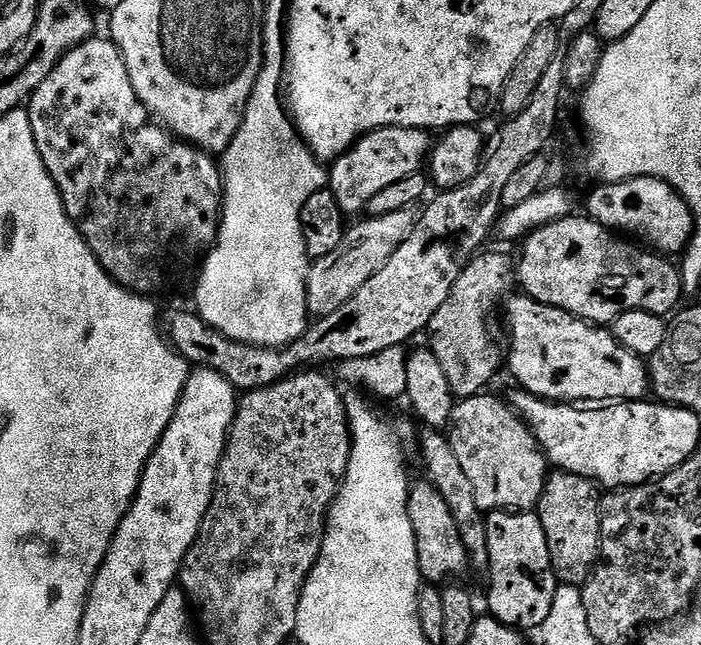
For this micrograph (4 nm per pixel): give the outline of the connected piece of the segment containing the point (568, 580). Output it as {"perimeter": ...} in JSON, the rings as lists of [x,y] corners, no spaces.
{"perimeter":[[[553,471],[544,482],[538,515],[550,550],[552,573],[560,584],[584,585],[600,559],[600,497],[593,481],[569,472]]]}

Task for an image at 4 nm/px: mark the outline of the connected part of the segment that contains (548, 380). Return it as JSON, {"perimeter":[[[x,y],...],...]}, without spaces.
{"perimeter":[[[517,294],[509,302],[508,324],[512,327],[508,368],[529,396],[553,402],[631,402],[641,399],[649,391],[645,361],[625,351],[613,339],[611,331],[603,327],[590,324],[587,320],[578,320],[566,310],[540,304],[523,294]]]}

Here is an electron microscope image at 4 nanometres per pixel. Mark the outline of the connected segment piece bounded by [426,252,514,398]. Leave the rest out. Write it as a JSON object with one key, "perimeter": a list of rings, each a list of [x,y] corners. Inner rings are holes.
{"perimeter":[[[496,252],[485,256],[476,254],[460,269],[460,276],[454,282],[446,302],[438,306],[428,322],[426,337],[427,347],[434,354],[446,382],[450,384],[453,397],[467,398],[479,396],[484,388],[496,376],[496,356],[488,347],[492,340],[488,337],[488,315],[492,312],[492,303],[507,290],[513,287],[514,276],[510,271],[510,260]]]}

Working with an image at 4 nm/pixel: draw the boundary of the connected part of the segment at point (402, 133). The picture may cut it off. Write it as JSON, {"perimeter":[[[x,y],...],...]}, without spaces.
{"perimeter":[[[379,128],[373,132],[365,132],[351,148],[346,149],[335,160],[331,161],[327,187],[334,194],[340,211],[345,214],[351,212],[363,213],[368,207],[370,198],[386,190],[386,186],[394,186],[394,182],[402,182],[408,176],[415,176],[421,171],[420,163],[425,163],[430,152],[428,144],[429,133],[422,128]]]}

